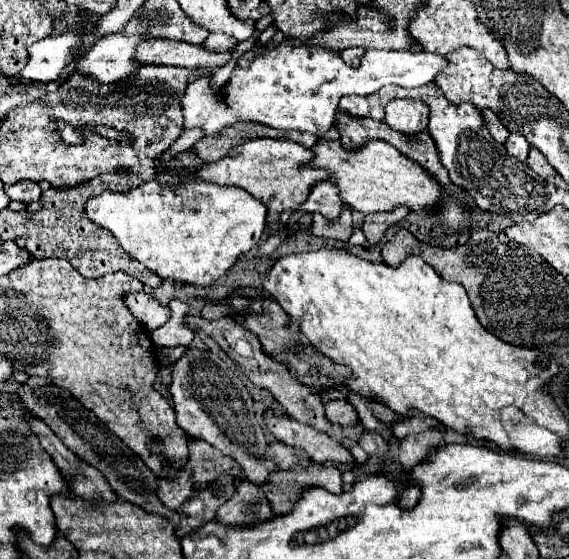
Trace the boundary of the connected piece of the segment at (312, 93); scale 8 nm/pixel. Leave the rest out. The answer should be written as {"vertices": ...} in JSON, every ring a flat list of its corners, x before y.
{"vertices":[[283,42,257,56,249,68,235,68,231,80,217,94,209,88,211,78,201,78,189,84,181,102,185,128,203,126,205,134,215,134,229,124,251,120,279,130,301,130,323,136,333,126,341,96,355,92,357,95,373,94,387,84,417,88,433,82,445,64,443,56,431,52,411,54,399,50,367,50,363,64,353,68,343,62,339,52,329,48,307,48,305,44,297,46]]}

